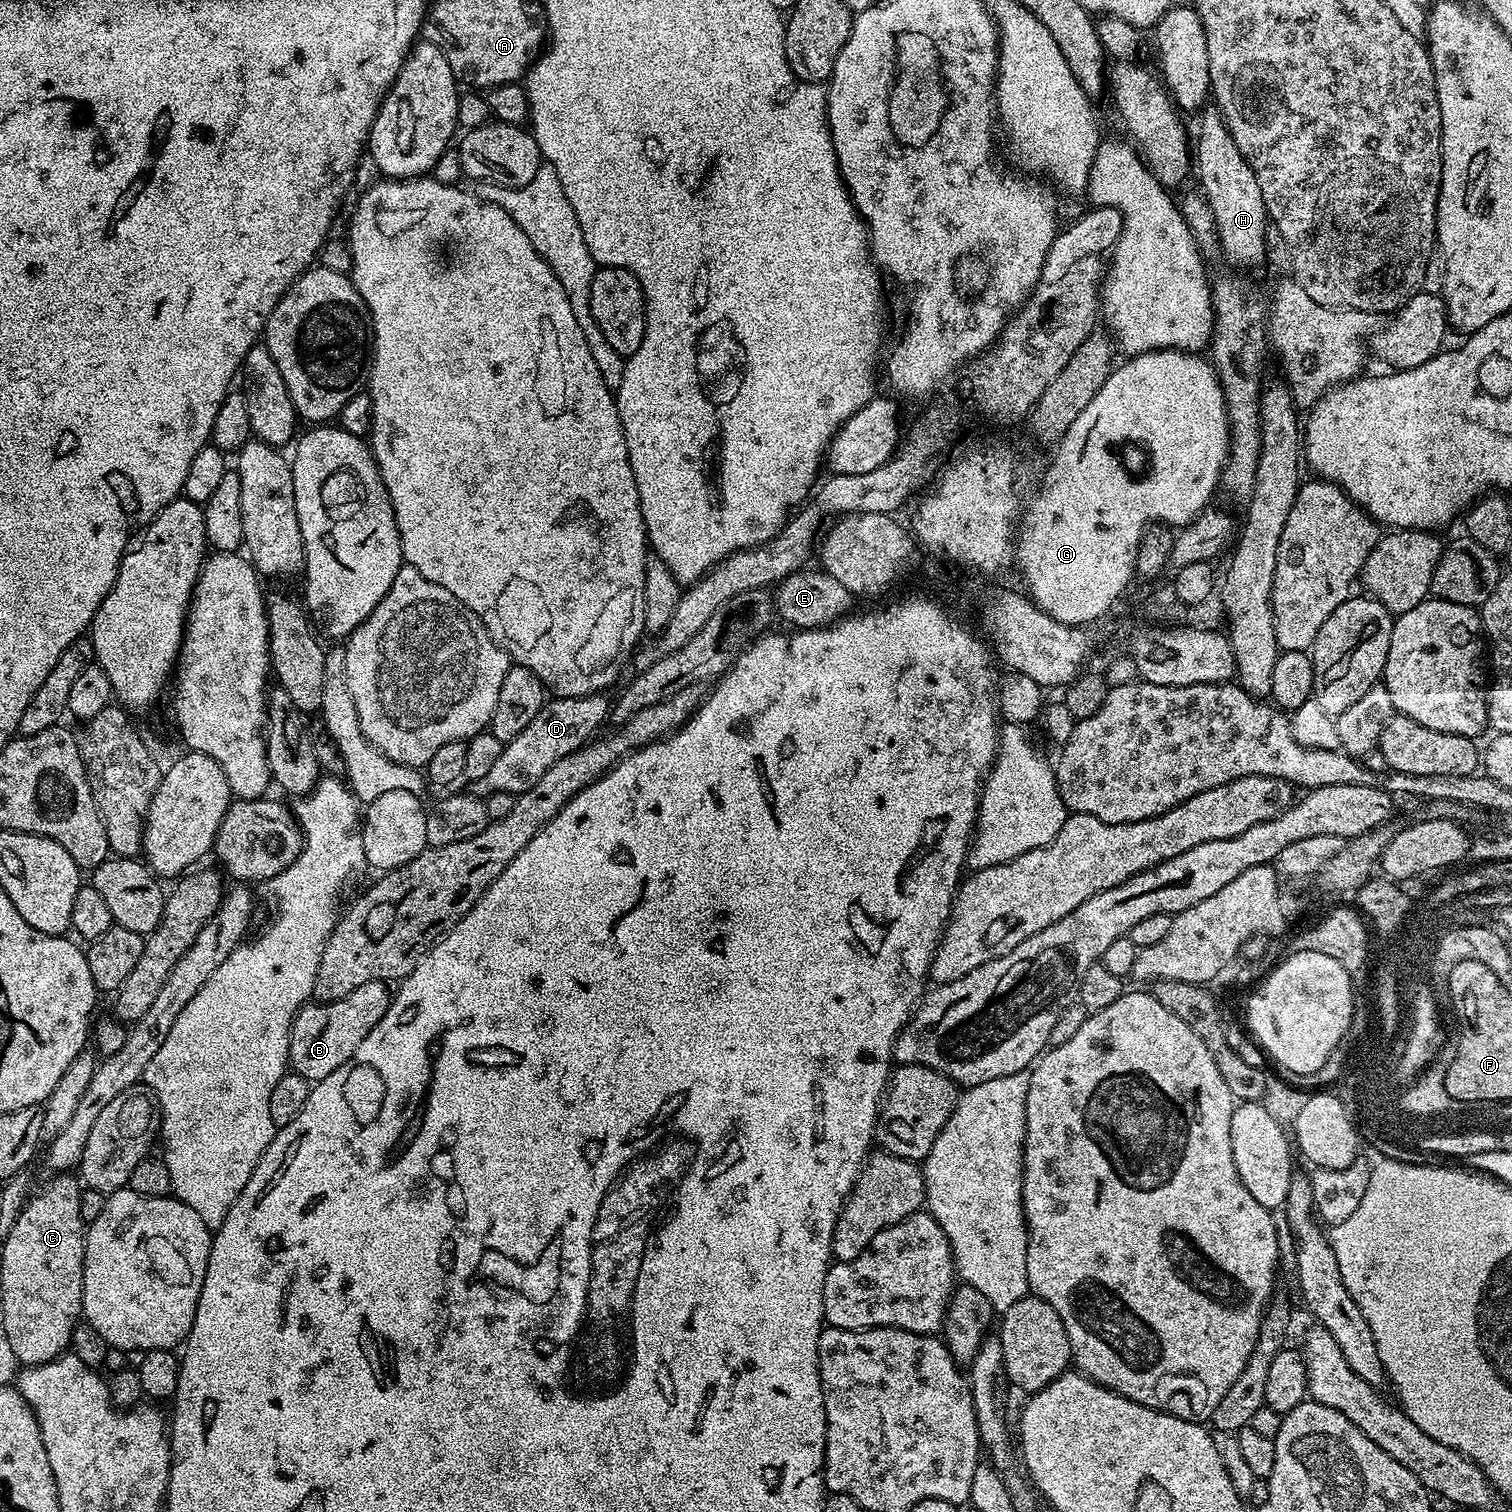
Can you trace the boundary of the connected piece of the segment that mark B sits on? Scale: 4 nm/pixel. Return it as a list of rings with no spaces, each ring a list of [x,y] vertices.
[[[385,981],[366,982],[337,1000],[309,1002],[296,1013],[290,1030],[288,1063],[291,1071],[302,1078],[315,1082],[334,1074],[362,1046],[362,1038],[378,1026],[386,1014],[390,999],[390,988]]]

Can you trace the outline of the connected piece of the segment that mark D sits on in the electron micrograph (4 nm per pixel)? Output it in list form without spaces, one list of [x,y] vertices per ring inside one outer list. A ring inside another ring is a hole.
[[[597,694],[556,696],[549,699],[542,706],[542,710],[534,714],[534,722],[530,722],[530,726],[526,726],[526,730],[522,730],[518,738],[505,743],[502,754],[498,754],[498,759],[495,760],[492,769],[486,773],[486,778],[471,781],[471,795],[487,798],[496,792],[505,792],[517,797],[528,792],[530,786],[534,786],[534,782],[538,782],[538,778],[542,778],[542,774],[546,774],[546,770],[554,766],[554,762],[578,751],[601,731],[599,728],[603,726],[604,720],[606,724],[610,716],[608,698],[607,695]]]

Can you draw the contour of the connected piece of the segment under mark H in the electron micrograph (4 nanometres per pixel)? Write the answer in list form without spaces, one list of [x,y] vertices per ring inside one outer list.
[[[1208,106],[1199,113],[1200,137],[1194,140],[1194,164],[1200,168],[1202,194],[1212,208],[1219,251],[1224,251],[1236,264],[1252,268],[1265,263],[1267,230],[1270,227],[1262,186],[1254,178],[1254,170],[1242,158],[1219,108]]]

